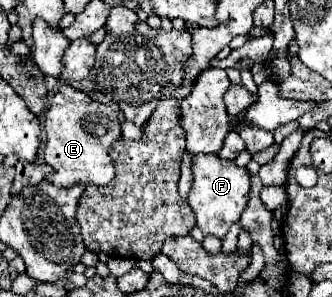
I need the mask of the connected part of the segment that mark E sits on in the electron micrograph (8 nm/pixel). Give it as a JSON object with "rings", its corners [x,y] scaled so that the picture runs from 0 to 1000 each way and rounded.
{"rings":[[[181,286],[133,380],[133,434],[145,455],[133,529],[163,569],[163,582],[139,589],[139,609],[181,630],[211,630],[229,609],[313,630],[343,603],[343,549],[325,529],[325,495],[361,461],[361,401],[337,354],[301,347],[217,286]]]}

